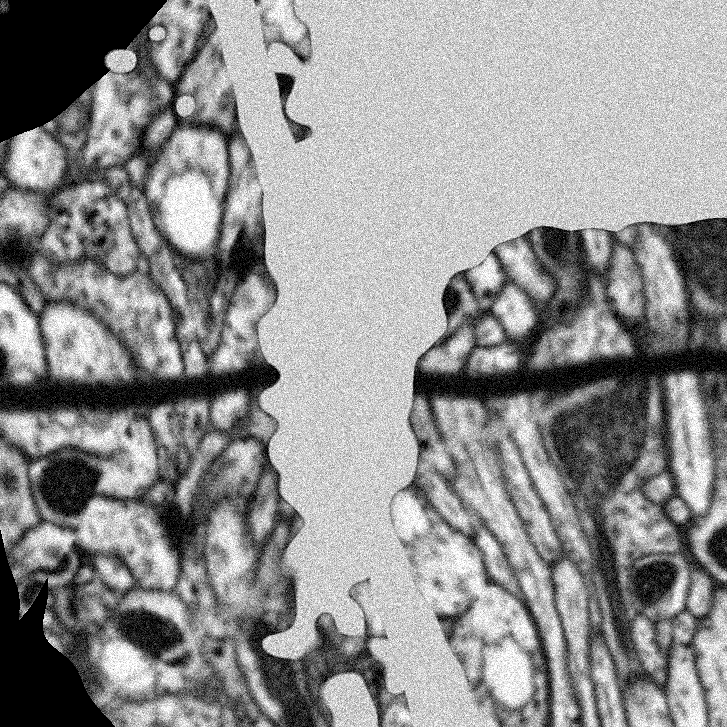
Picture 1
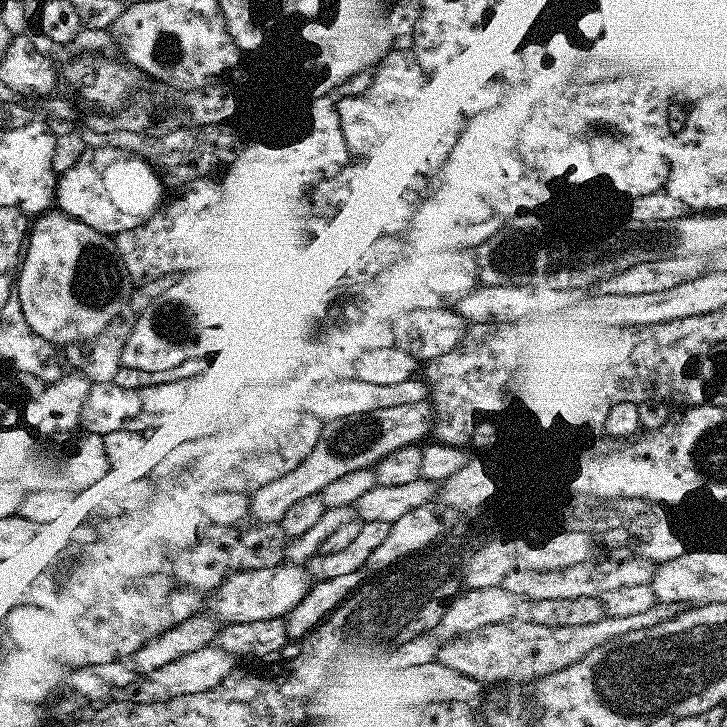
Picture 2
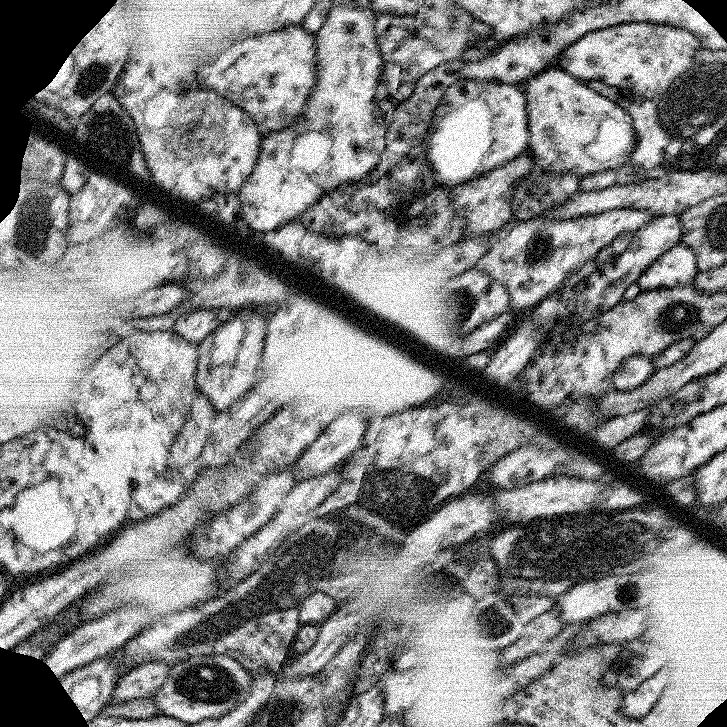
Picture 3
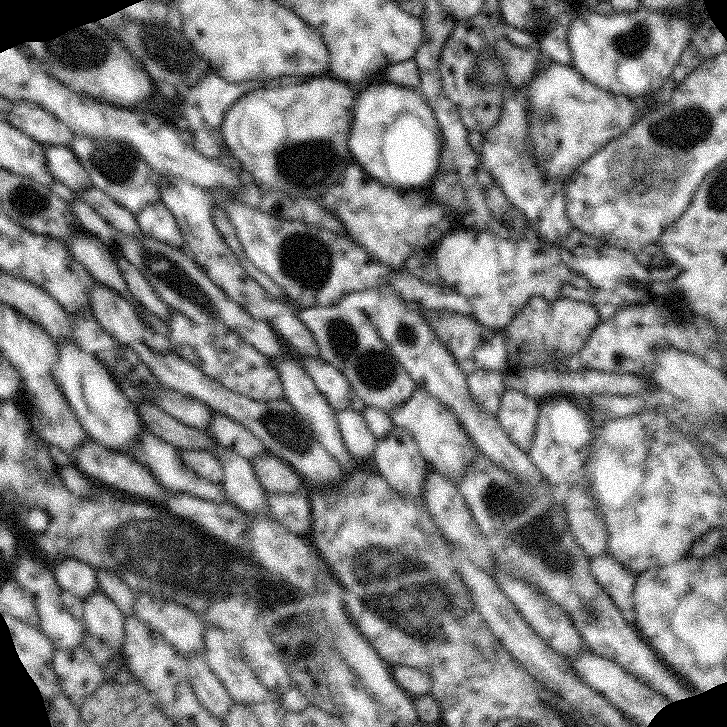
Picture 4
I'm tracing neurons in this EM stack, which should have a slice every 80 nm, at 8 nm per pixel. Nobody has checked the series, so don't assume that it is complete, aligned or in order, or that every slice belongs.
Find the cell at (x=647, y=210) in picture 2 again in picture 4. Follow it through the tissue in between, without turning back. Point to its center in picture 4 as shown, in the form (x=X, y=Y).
(x=620, y=586)

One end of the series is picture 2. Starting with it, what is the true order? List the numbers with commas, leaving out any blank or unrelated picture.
2, 4, 1, 3

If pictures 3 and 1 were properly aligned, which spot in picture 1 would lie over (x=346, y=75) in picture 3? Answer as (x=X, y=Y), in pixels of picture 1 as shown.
(x=90, y=290)

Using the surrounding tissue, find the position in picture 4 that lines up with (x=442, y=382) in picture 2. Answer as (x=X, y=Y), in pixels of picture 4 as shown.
(x=365, y=497)

